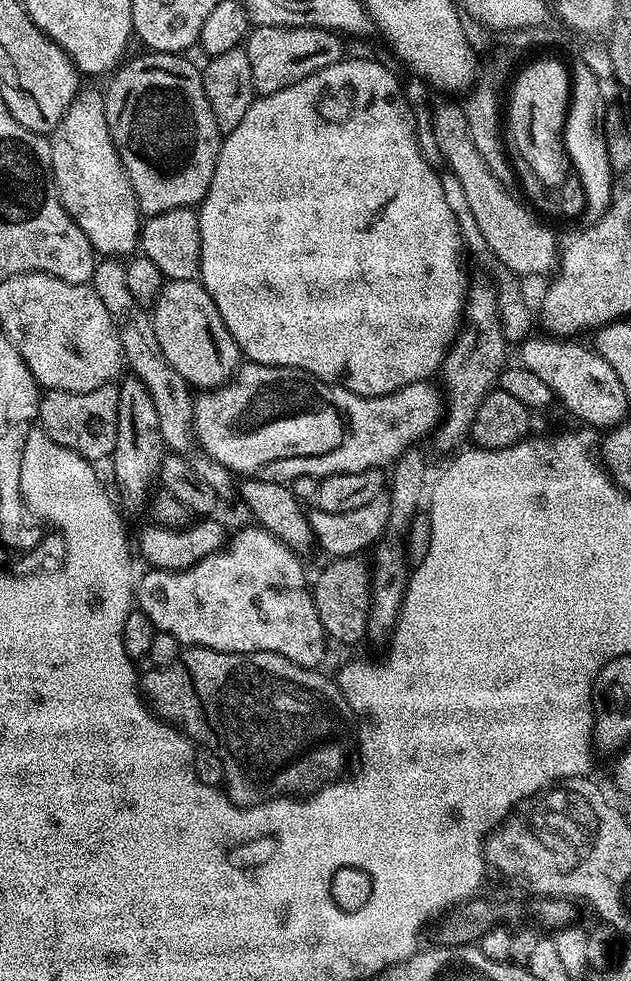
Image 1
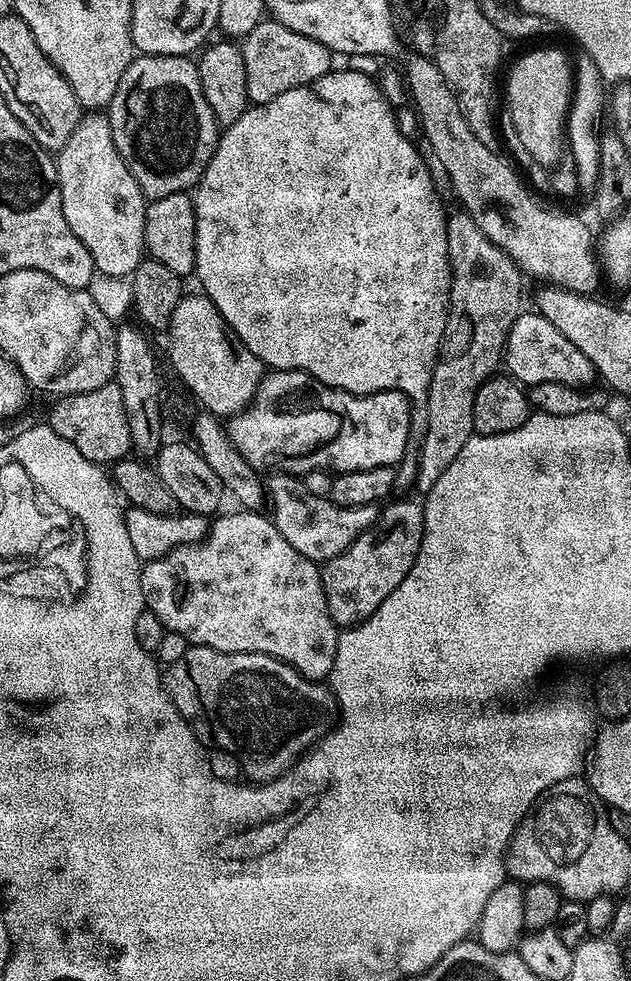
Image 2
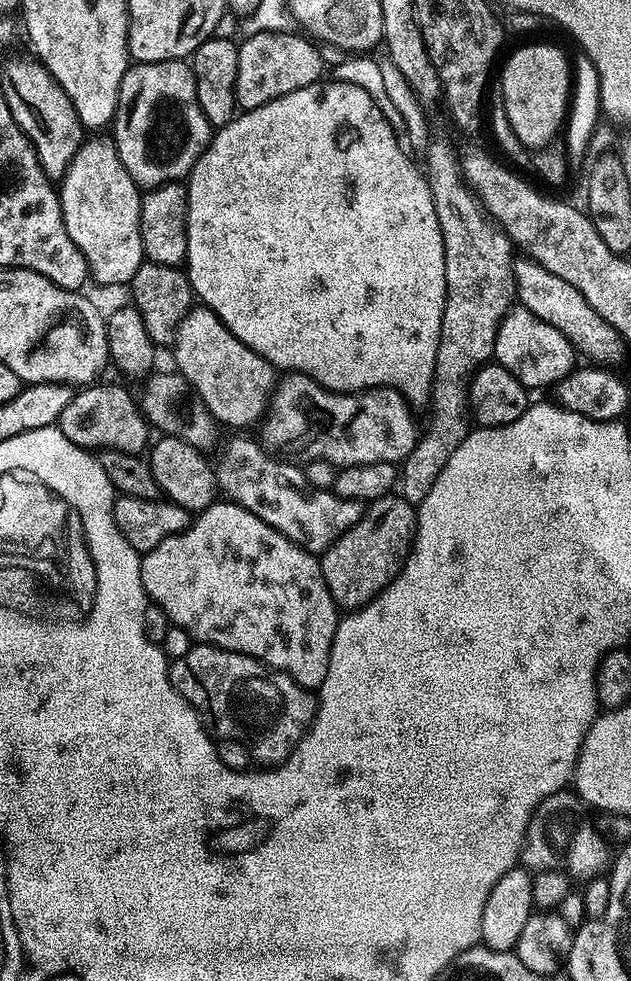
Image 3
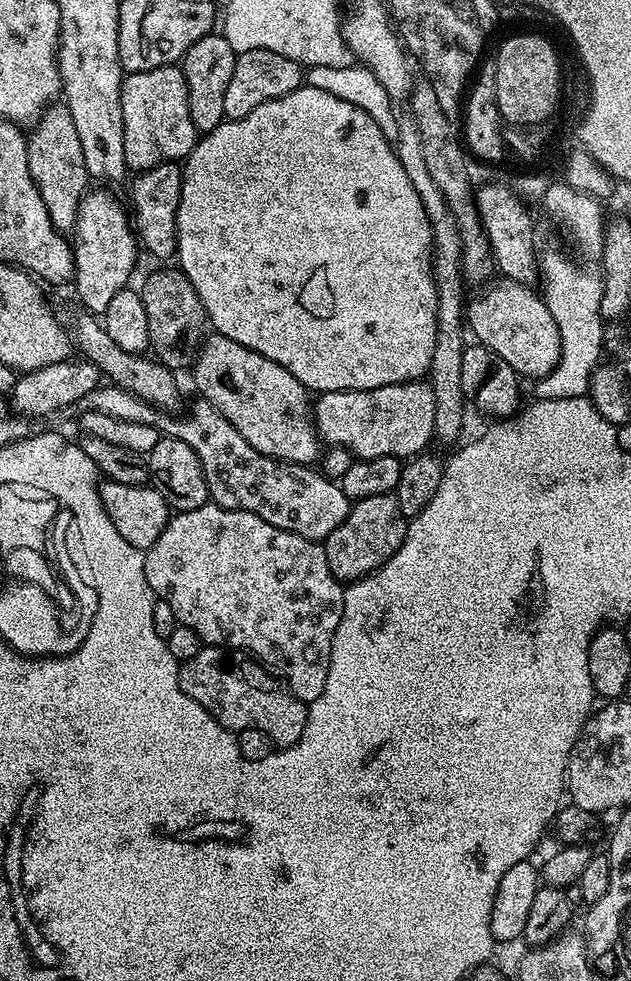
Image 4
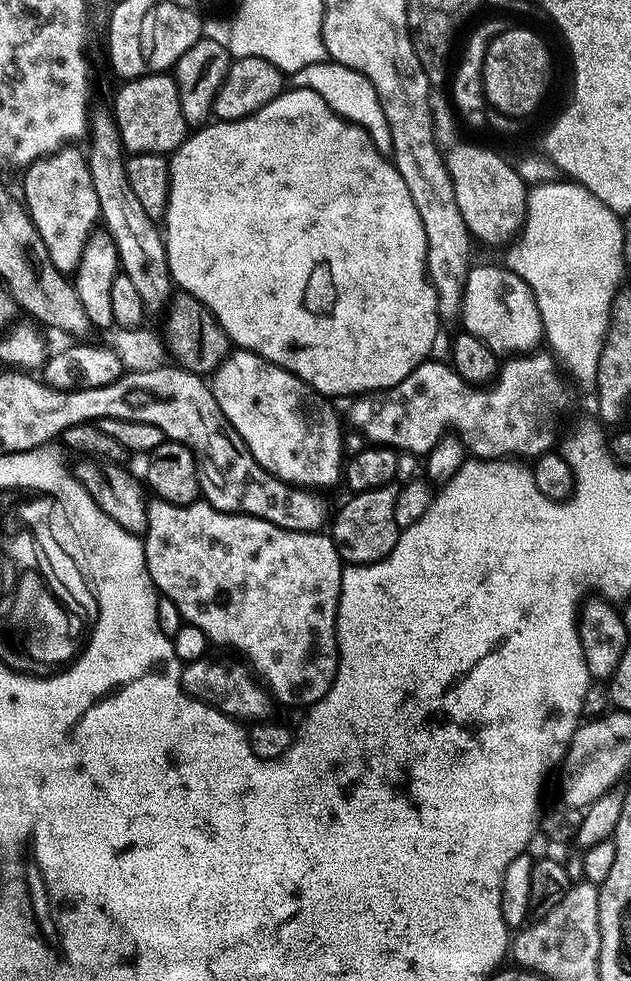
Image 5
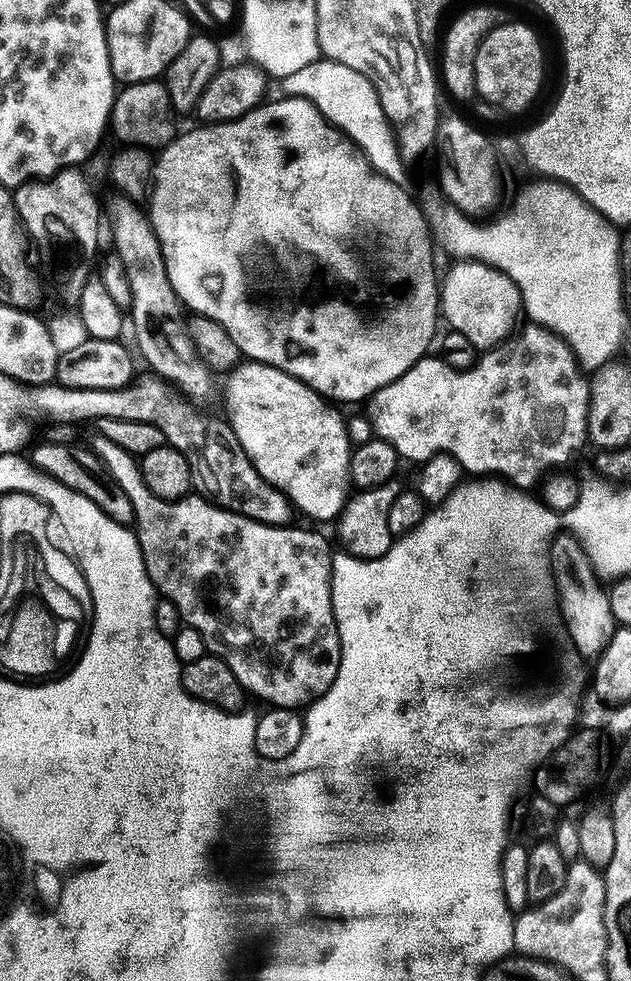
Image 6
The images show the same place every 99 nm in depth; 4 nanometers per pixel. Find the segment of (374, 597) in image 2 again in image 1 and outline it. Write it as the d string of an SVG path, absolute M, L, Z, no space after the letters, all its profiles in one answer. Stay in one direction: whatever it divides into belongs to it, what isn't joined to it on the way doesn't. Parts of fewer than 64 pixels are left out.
M363 555L342 556L329 559L328 565L314 576L314 583L311 585L312 597L318 610L318 618L322 618L324 635L329 641L337 640L340 644L356 644L370 629L370 617L372 614L372 574L370 564L364 561Z

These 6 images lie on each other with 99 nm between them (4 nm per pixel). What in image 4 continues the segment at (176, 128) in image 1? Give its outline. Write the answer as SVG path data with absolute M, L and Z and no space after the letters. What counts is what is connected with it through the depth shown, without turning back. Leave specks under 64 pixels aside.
M169 66L127 73L120 85L120 101L129 169L143 170L159 164L180 162L192 153L198 133L194 122L190 122L183 67Z

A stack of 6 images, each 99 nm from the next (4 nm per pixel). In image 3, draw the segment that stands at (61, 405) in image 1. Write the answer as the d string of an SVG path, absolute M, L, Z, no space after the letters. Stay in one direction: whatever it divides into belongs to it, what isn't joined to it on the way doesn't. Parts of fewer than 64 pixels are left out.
M100 383L81 387L73 395L70 406L62 410L58 421L62 434L66 434L66 438L70 438L70 442L74 442L74 446L79 448L143 453L150 444L150 425L140 411L137 397L133 393L131 396L120 384Z

